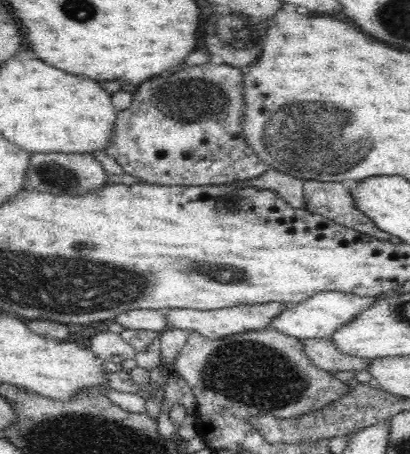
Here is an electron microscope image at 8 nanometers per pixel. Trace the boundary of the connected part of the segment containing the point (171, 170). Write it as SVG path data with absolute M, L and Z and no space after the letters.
M211 62L186 66L178 73L162 73L140 83L130 106L117 113L111 142L103 149L122 166L123 173L146 183L162 185L205 186L230 184L238 180L260 177L270 169L254 153L245 139L241 117L245 108L241 68Z

